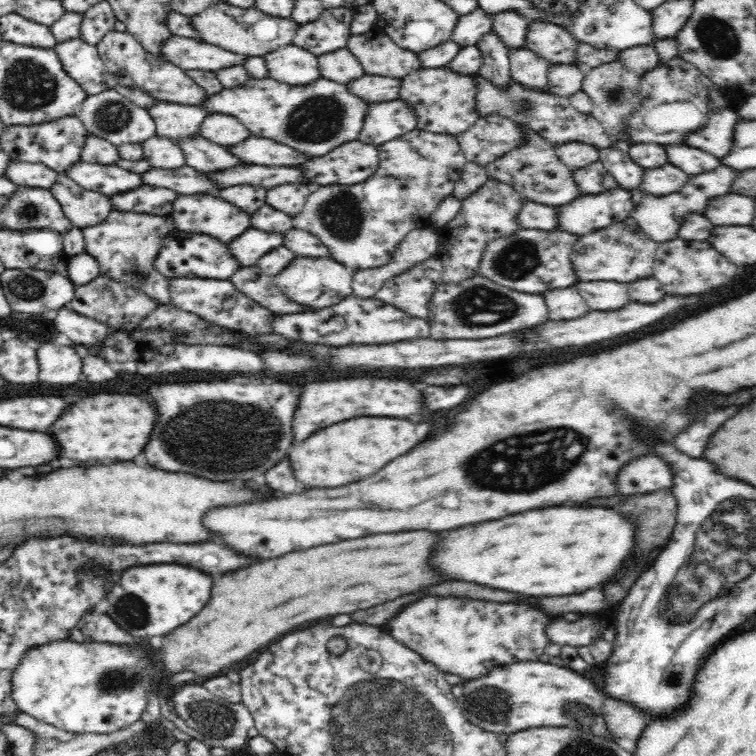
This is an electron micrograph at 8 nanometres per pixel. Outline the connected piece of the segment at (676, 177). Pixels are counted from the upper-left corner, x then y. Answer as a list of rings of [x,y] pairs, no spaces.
[[[666,164],[662,168],[648,170],[642,184],[640,184],[640,188],[644,192],[656,194],[656,196],[666,196],[666,194],[678,192],[688,180],[690,180],[690,176],[680,172],[680,168],[676,168],[672,164]]]

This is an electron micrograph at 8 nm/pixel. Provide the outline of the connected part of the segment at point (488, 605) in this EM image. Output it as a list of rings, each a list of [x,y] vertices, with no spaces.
[[[426,596],[400,610],[390,622],[384,624],[384,630],[404,646],[408,646],[408,630],[410,634],[420,634],[422,642],[408,648],[432,662],[438,670],[456,674],[468,682],[470,678],[485,677],[495,668],[515,662],[538,662],[551,642],[548,624],[553,620],[554,617],[532,604],[500,604],[454,596]]]

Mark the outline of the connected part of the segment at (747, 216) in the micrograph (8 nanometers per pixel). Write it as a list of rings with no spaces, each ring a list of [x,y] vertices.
[[[726,194],[712,198],[706,208],[706,218],[714,226],[746,226],[754,216],[754,200],[746,196]]]

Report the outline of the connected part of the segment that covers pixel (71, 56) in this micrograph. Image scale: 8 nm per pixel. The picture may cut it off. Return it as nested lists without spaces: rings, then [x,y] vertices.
[[[76,38],[64,44],[57,44],[54,50],[61,60],[64,71],[76,80],[86,92],[86,96],[115,88],[114,75],[106,68],[94,45]]]

